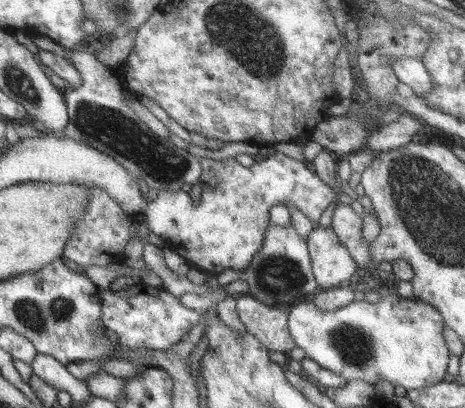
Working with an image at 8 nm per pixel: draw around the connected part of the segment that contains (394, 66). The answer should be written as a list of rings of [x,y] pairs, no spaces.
[[[419,58],[391,60],[391,70],[399,82],[413,88],[415,96],[425,96],[431,92],[431,76]]]

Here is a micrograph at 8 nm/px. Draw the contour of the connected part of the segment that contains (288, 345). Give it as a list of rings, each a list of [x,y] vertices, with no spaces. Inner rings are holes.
[[[235,296],[235,312],[247,332],[265,344],[269,352],[281,352],[285,356],[299,356],[297,342],[289,334],[289,310],[271,308],[251,296]]]

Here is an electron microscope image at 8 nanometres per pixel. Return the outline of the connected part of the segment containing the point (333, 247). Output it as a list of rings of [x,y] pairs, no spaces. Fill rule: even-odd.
[[[315,226],[315,230],[305,238],[311,254],[311,270],[317,284],[325,288],[339,288],[353,272],[353,256],[347,254],[337,234],[331,228]]]

